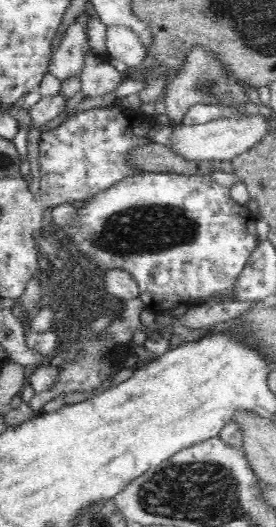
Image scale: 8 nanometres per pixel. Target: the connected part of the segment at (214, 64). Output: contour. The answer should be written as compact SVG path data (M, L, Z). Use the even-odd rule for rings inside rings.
M194 47L187 56L184 66L173 73L174 80L168 84L165 100L165 113L172 124L180 125L186 116L188 109L196 104L225 104L237 106L242 112L246 112L246 104L251 102L245 94L245 85L240 81L229 77L220 67L220 63L212 57L210 51L204 51L200 47Z

